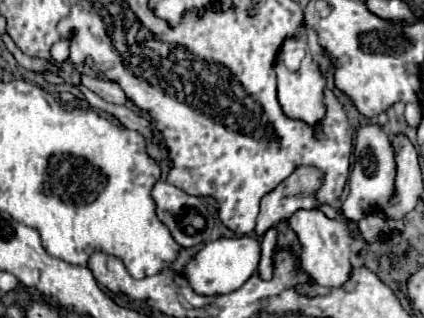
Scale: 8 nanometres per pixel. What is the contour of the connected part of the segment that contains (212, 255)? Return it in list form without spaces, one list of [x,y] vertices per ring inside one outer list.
[[[220,237],[216,241],[206,243],[184,267],[184,273],[190,281],[190,287],[198,295],[222,295],[222,293],[232,293],[234,289],[240,289],[258,269],[260,261],[260,243],[252,237],[236,237],[236,239],[226,239]]]

